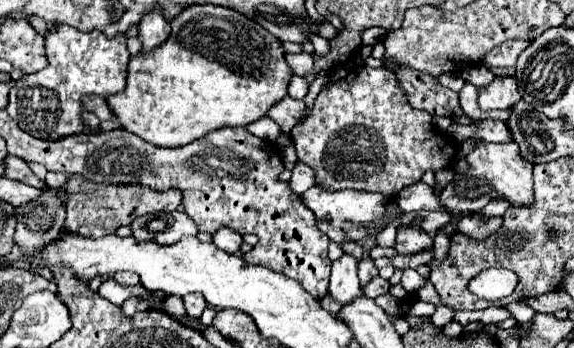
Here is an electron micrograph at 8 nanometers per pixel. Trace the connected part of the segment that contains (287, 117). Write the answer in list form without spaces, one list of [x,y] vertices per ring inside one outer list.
[[[282,97],[268,111],[268,117],[272,121],[276,121],[284,133],[290,133],[292,127],[302,117],[302,113],[304,113],[304,101],[298,101],[298,99],[292,99],[292,97]]]

